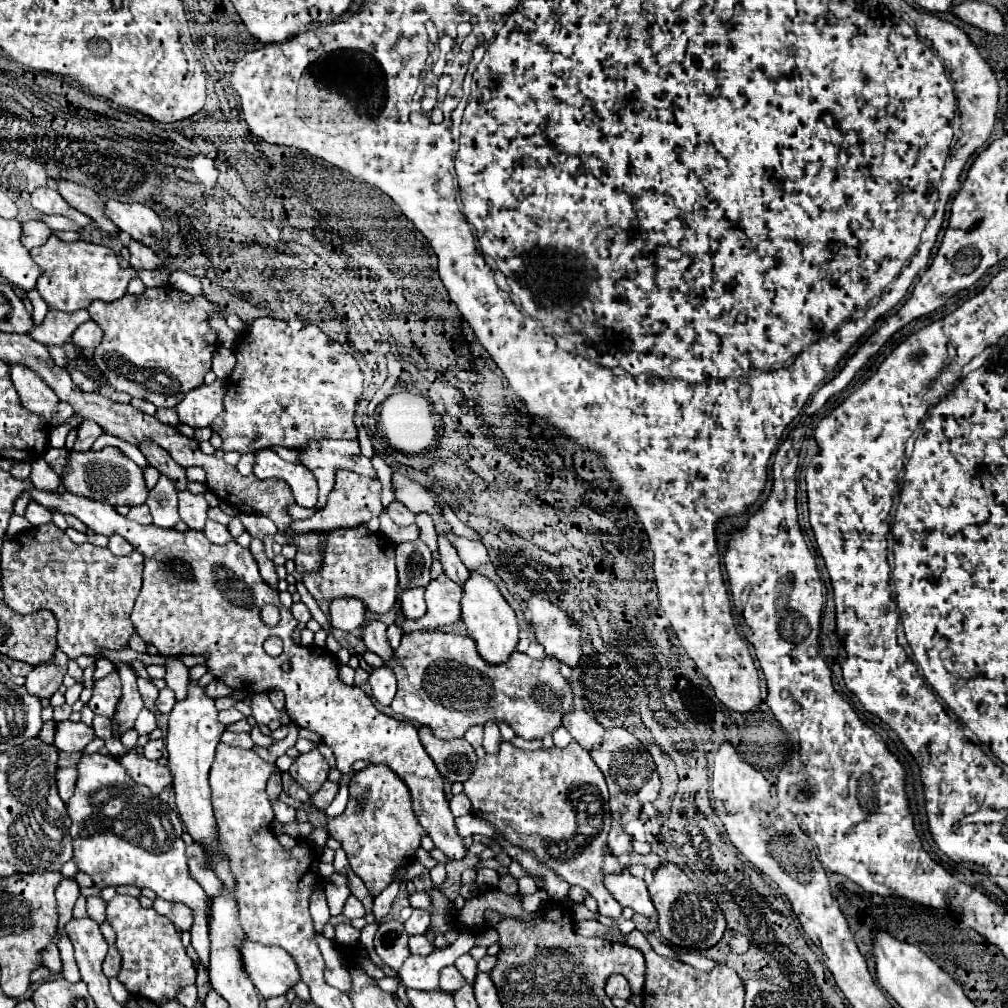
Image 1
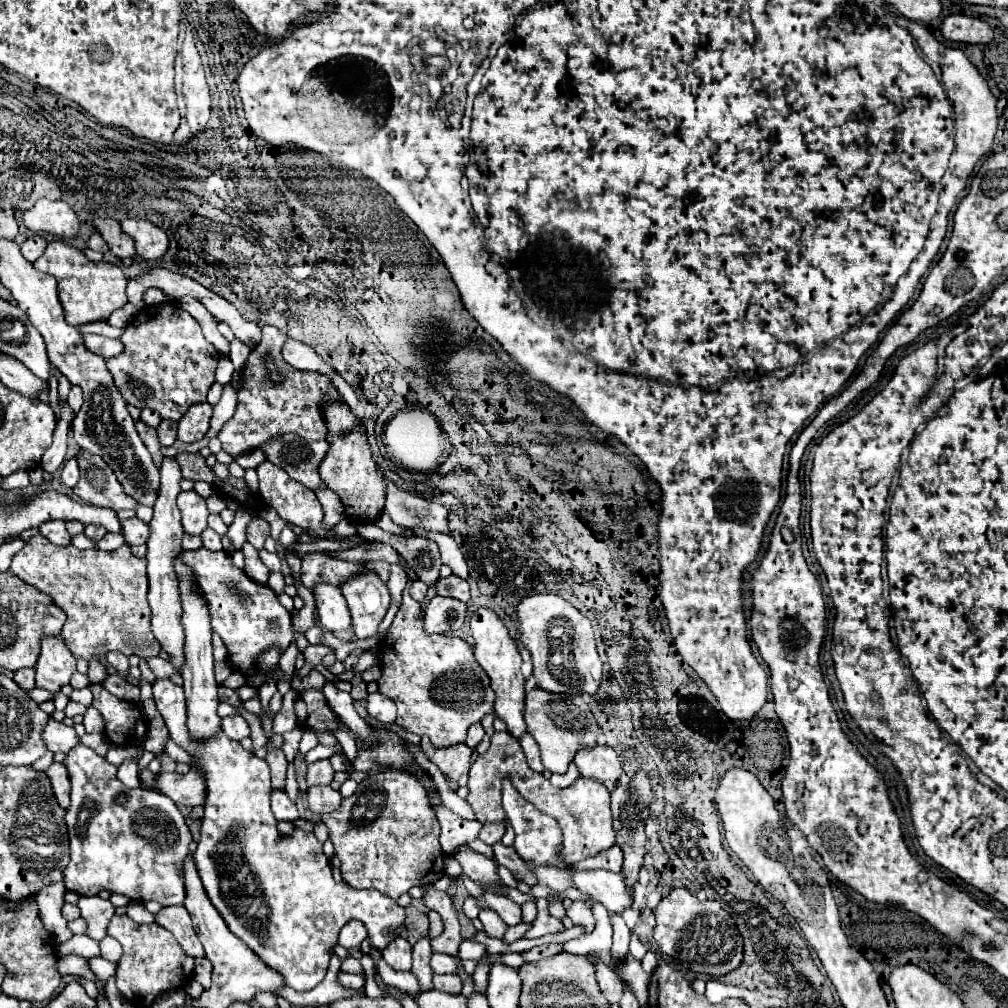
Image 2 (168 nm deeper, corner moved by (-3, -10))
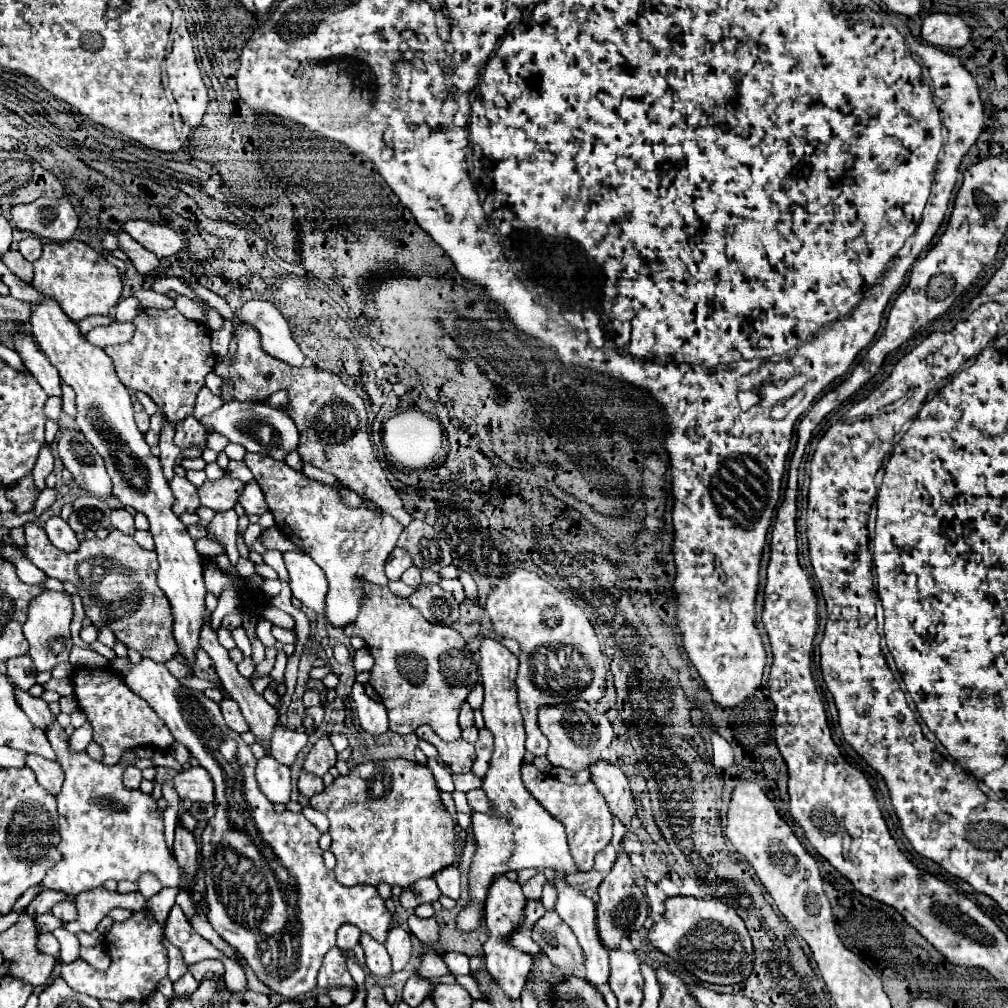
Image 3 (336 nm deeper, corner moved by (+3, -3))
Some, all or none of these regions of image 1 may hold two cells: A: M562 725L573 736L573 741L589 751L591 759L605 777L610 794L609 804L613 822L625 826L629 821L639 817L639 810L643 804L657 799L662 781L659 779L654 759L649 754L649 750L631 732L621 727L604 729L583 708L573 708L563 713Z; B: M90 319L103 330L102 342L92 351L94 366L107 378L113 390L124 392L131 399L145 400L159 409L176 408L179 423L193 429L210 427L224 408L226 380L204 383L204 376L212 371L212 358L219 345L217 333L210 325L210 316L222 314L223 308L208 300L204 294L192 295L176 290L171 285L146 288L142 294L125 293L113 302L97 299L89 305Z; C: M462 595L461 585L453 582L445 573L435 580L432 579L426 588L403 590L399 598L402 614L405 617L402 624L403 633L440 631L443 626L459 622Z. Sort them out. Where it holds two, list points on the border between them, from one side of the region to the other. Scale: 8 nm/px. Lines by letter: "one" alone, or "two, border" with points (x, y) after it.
A: two, border (604, 729), (602, 740), (589, 751)
B: two, border (203, 382), (201, 385), (190, 389), (176, 407)
C: two, border (424, 588), (423, 599), (426, 605), (424, 614), (415, 619), (405, 619)

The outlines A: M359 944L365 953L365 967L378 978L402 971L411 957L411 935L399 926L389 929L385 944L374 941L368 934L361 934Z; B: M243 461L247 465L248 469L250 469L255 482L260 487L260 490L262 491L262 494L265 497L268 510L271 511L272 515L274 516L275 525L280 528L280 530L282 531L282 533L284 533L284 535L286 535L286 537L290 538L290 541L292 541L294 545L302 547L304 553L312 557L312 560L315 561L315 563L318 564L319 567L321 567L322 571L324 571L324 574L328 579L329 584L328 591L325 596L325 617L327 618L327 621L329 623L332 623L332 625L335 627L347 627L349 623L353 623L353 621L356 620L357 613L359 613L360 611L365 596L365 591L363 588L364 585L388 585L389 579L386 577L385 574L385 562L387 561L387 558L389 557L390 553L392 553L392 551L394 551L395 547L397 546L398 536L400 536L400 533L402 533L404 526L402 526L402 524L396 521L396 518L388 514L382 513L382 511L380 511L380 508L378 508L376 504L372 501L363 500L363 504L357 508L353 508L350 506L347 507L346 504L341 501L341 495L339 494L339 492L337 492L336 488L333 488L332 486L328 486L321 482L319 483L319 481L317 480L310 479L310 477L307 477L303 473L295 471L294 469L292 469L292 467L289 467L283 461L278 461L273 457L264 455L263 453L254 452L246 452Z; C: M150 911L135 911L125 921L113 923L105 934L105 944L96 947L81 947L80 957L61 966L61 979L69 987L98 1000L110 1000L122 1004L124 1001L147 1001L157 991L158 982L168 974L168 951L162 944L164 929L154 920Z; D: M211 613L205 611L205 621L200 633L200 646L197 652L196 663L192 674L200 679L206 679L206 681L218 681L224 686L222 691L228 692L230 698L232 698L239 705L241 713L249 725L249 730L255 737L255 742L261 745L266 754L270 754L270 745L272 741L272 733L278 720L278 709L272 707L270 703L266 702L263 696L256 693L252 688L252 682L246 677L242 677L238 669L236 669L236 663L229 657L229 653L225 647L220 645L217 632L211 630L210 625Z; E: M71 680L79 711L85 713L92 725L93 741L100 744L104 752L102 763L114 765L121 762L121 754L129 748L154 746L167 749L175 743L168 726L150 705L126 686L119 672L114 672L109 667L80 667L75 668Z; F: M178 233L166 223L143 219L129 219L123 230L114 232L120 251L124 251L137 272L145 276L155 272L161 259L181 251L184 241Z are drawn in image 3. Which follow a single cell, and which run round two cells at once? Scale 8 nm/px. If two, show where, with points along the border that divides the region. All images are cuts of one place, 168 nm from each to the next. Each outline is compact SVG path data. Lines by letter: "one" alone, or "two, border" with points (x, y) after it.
A: two, border (385, 944), (384, 946), (393, 971)
B: one
C: two, border (105, 944), (104, 946), (110, 960), (109, 966), (105, 970), (97, 970), (81, 959)
D: two, border (199, 648), (212, 661), (219, 679)
E: one
F: two, border (122, 230), (143, 247), (147, 248), (159, 261)

